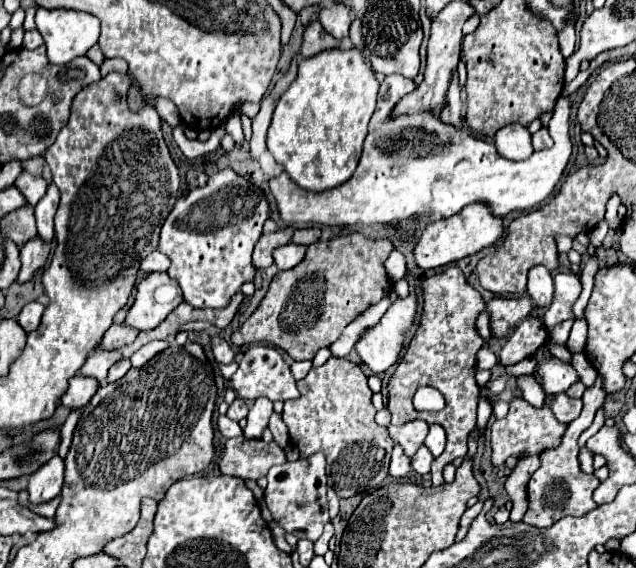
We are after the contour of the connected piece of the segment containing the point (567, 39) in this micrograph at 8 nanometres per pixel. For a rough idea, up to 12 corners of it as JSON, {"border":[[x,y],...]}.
{"border":[[574,21],[558,33],[560,49],[566,59],[574,53]]}

